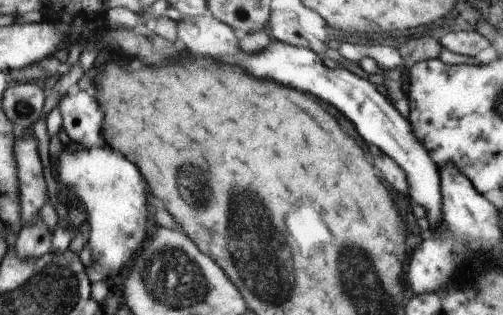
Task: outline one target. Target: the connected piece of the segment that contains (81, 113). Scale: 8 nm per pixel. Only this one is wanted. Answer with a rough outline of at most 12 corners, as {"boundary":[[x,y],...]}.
{"boundary":[[82,90],[61,100],[63,130],[82,147],[104,144],[104,110]]}

